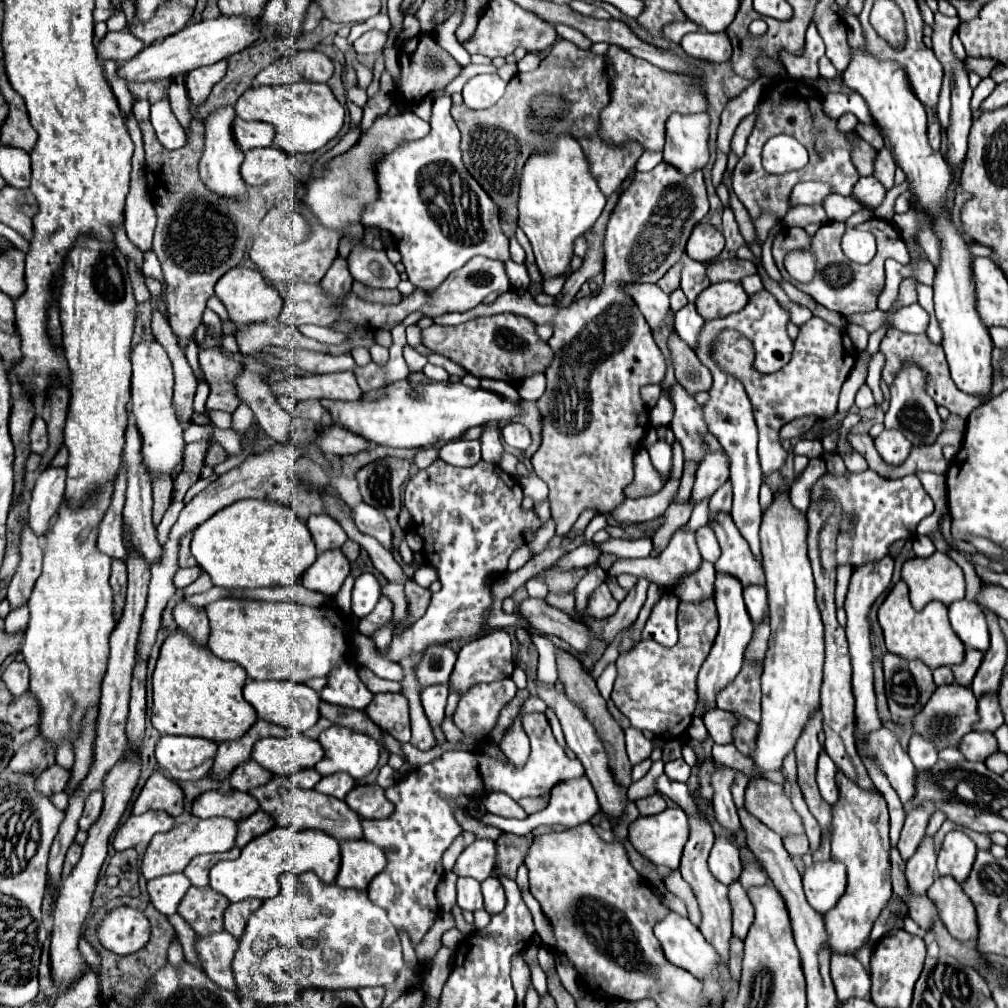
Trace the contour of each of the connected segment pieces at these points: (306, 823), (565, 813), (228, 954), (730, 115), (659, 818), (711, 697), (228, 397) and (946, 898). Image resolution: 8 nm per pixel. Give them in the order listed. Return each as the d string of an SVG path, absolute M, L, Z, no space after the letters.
M273 776L271 782L249 790L249 794L255 796L261 810L271 814L279 826L293 826L297 830L319 828L337 840L361 840L363 838L359 814L355 814L343 800L317 794L315 790L305 792L301 788L293 788L293 784L289 784L289 778L285 776Z
M581 776L581 778L571 778L571 780L565 780L561 784L557 784L553 788L553 796L551 796L551 802L545 810L537 812L537 814L531 814L527 816L525 820L513 820L513 818L501 818L501 816L493 816L493 814L486 812L483 816L479 816L477 820L481 820L483 824L493 824L497 828L501 828L503 832L513 832L513 834L525 834L541 824L565 824L569 828L575 828L583 822L589 822L595 812L599 812L599 804L597 804L597 794L589 782L587 776Z
M227 930L213 932L207 936L197 936L195 940L195 952L197 952L199 964L215 984L227 990L235 990L233 970L229 968L229 964L231 964L233 952L237 950L237 944L239 944L237 938L233 938Z
M758 78L749 86L746 90L743 90L739 96L731 98L723 112L721 112L721 126L719 126L719 138L717 138L717 146L727 154L729 152L729 144L733 138L733 132L735 132L737 126L745 118L749 116L761 94L763 94L763 84L770 83L770 80L766 78Z
M667 808L655 816L639 816L635 822L629 824L629 842L633 844L633 848L655 866L667 866L671 870L679 868L681 852L687 838L689 838L689 824L681 808Z
M715 572L713 600L715 600L715 606L717 606L717 612L719 612L719 634L715 638L715 644L713 644L713 650L711 650L709 658L705 660L705 664L701 666L699 676L697 676L697 696L705 704L705 712L717 708L715 696L719 694L719 690L725 688L725 684L733 682L735 676L739 674L741 664L743 664L743 652L745 652L747 644L751 642L753 620L747 614L741 592L743 592L743 586L735 576Z
M205 348L199 352L199 364L207 374L207 382L211 386L211 394L205 404L205 413L193 413L192 422L195 424L208 424L211 422L209 412L223 410L223 412L235 412L239 406L237 394L233 392L233 378L243 368L239 362L233 362L225 358L215 348Z
M939 876L927 890L929 900L937 906L949 934L961 942L977 940L977 920L971 900L965 896L961 884L953 876Z

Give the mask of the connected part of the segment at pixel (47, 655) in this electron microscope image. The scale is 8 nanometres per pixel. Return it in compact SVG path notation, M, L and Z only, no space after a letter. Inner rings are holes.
M117 476L97 494L89 496L83 506L61 504L57 520L45 536L43 572L27 602L31 620L21 654L31 668L29 690L41 704L41 736L55 744L65 738L73 742L79 736L85 710L97 704L101 696L101 680L109 660L109 636L115 620L113 590L109 586L111 558L97 548L97 534L99 522L111 504Z

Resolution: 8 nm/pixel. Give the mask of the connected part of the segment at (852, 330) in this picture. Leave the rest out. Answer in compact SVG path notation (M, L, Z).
M849 324L847 326L847 330L849 330L849 336L853 338L853 344L855 344L855 348L859 350L859 352L863 352L865 348L867 348L867 340L869 340L869 332L863 328L863 326L857 326L857 324Z

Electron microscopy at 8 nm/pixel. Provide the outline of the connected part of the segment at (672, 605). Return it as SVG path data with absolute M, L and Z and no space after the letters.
M665 592L661 600L653 606L645 630L643 630L643 640L655 640L663 646L675 646L677 644L677 626L675 626L675 616L677 616L677 596Z

